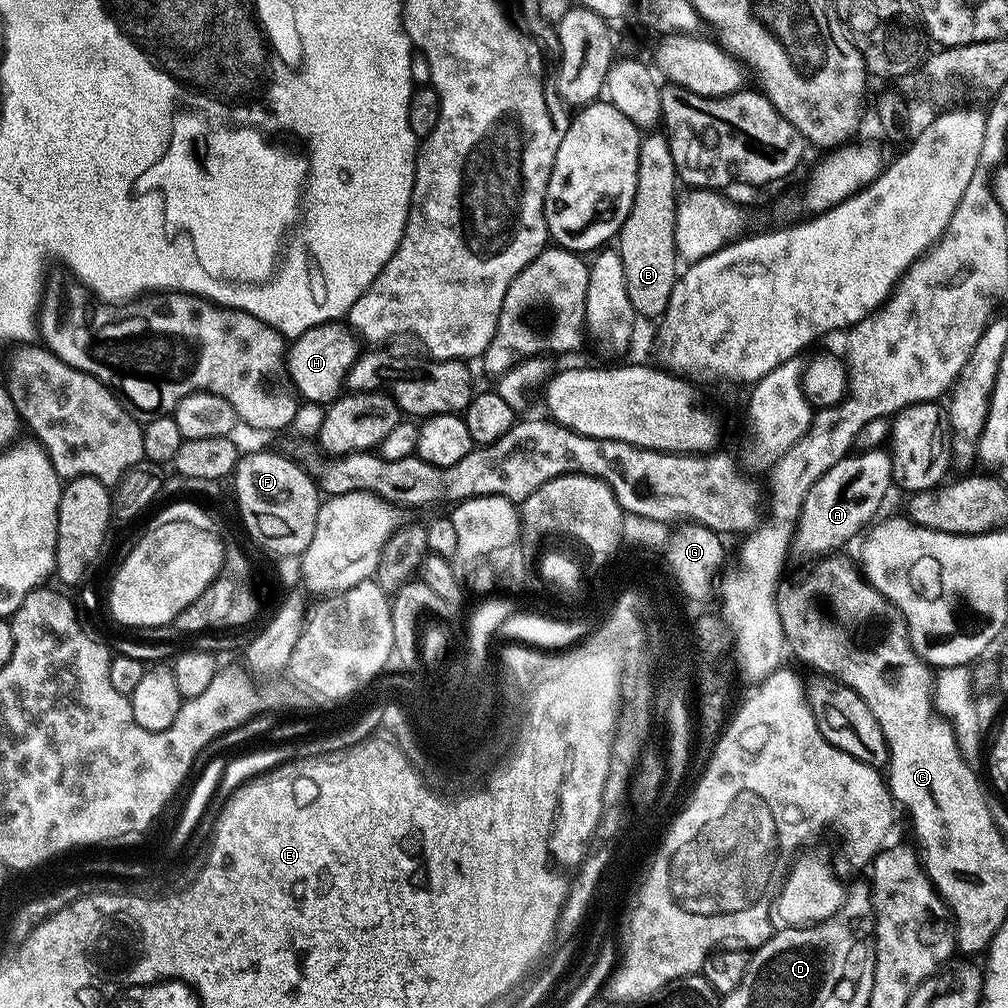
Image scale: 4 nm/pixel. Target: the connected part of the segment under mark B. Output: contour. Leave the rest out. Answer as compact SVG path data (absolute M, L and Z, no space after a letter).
M654 132L641 139L638 158L638 186L634 206L618 233L618 251L626 274L626 292L631 308L641 319L659 319L669 304L678 279L676 255L676 184L678 173L665 135Z

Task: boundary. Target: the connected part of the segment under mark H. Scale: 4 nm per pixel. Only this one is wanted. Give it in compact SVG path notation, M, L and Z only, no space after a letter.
M333 322L314 326L291 341L286 352L288 374L293 387L305 401L327 406L340 399L346 388L348 372L362 351L356 340L357 333L347 323Z

